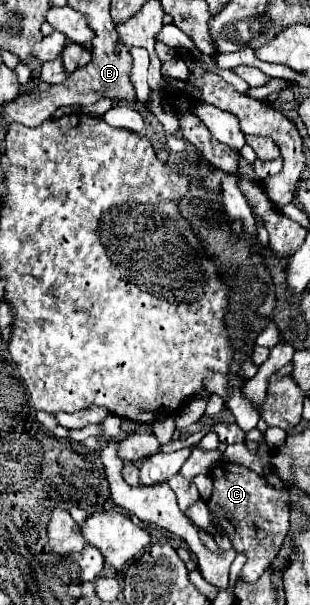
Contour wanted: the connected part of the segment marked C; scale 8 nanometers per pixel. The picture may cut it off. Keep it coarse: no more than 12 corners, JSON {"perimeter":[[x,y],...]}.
{"perimeter":[[236,463],[210,477],[210,511],[256,581],[288,533],[290,493]]}

